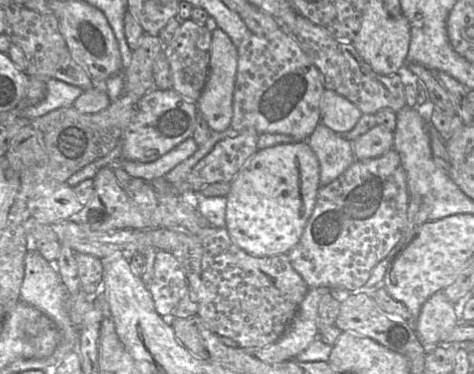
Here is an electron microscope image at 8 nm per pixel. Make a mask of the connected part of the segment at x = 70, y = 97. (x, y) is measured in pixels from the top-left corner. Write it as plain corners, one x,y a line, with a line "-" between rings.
51,78
46,81
45,97
37,104
27,106
20,112
20,116
34,120
53,110
71,107
77,97
82,94
80,87
67,84

